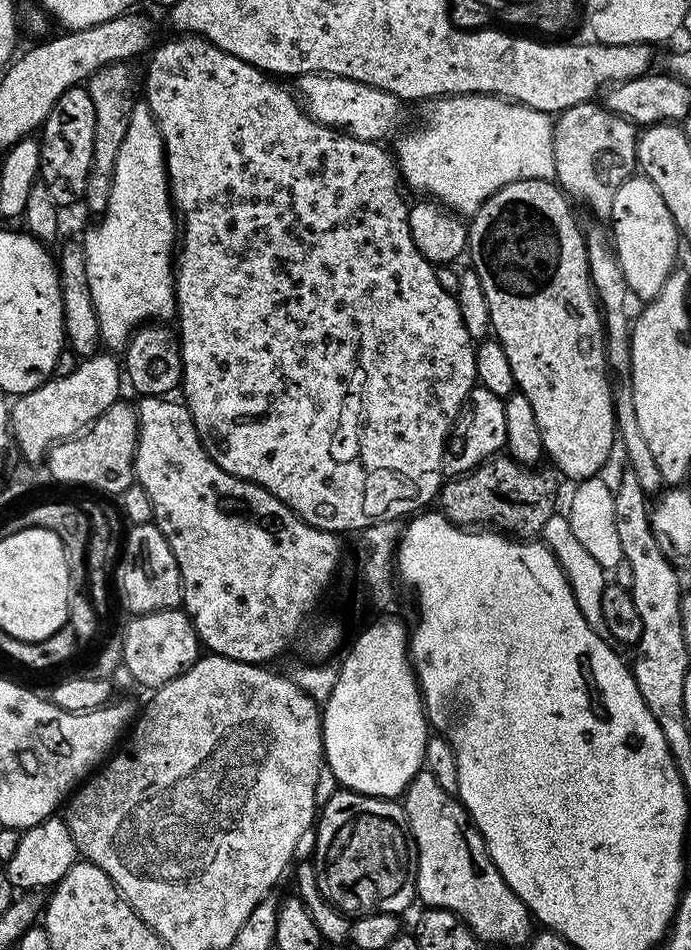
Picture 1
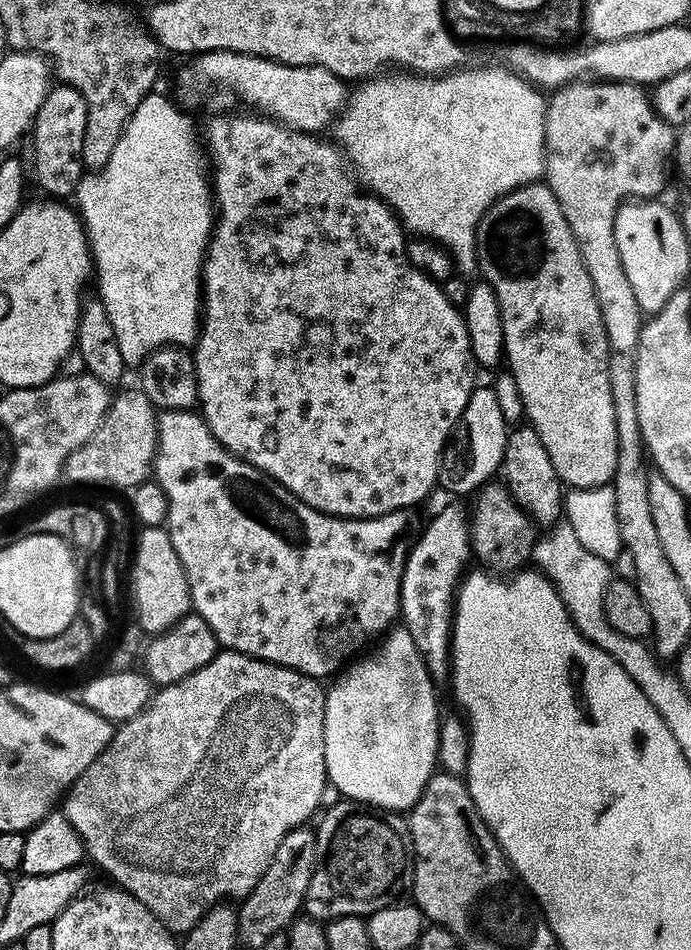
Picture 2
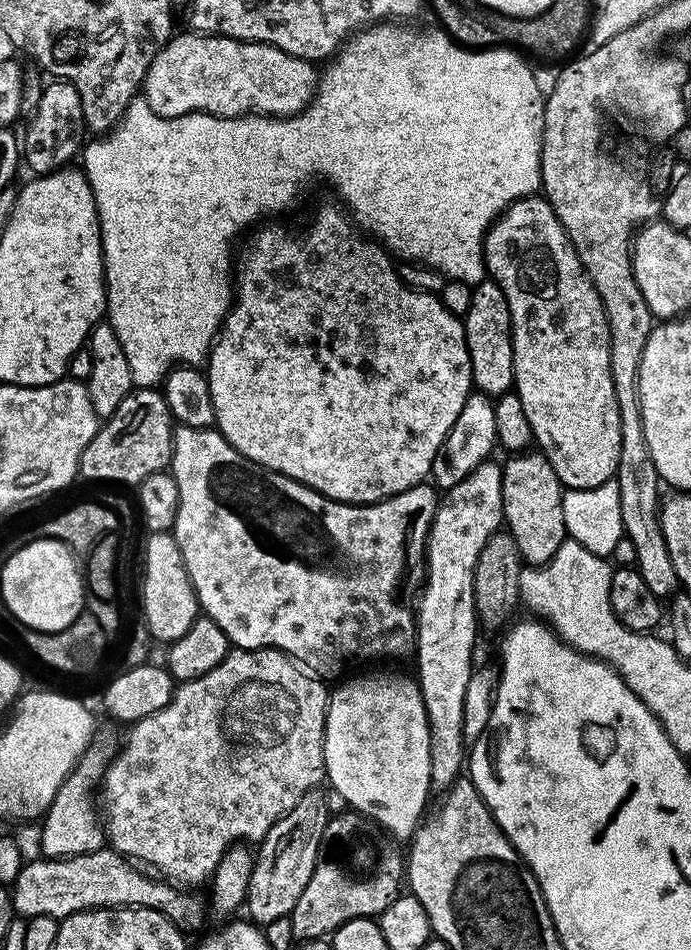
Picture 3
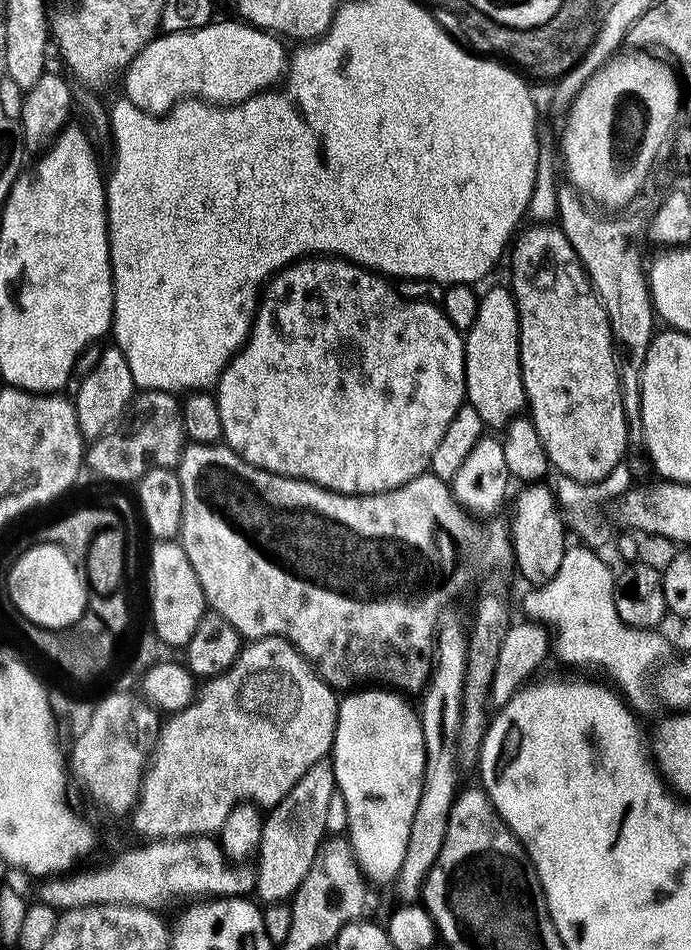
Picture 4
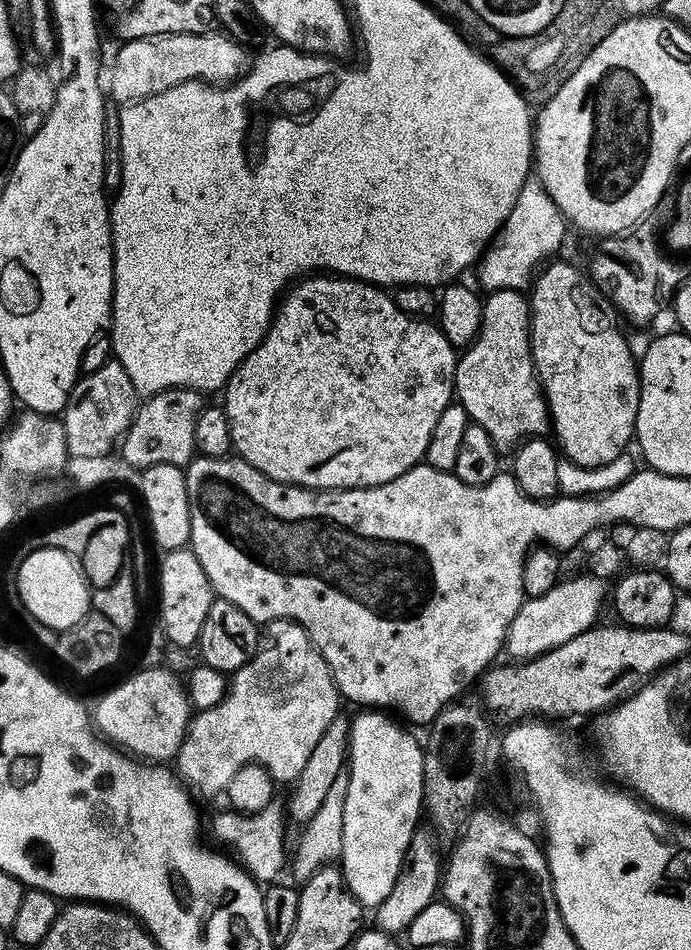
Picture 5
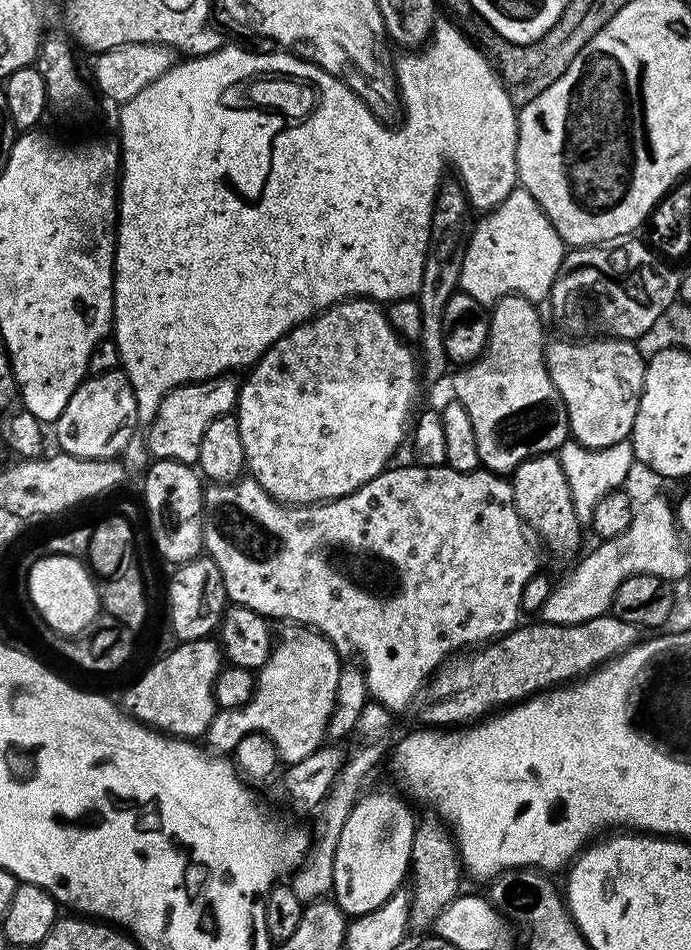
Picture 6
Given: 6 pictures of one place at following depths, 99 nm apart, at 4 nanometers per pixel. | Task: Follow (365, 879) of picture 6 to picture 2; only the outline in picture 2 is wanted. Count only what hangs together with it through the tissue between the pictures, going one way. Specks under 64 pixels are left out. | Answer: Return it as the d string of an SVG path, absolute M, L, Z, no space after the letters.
M403 626L393 627L375 648L376 652L367 653L368 660L357 659L351 666L345 667L335 681L337 684L327 689L324 719L326 770L331 787L337 788L341 797L361 800L373 808L403 813L418 802L426 782L437 767L442 711L436 705L437 685L428 672L422 654L418 654L418 646L414 646L414 638L410 638Z

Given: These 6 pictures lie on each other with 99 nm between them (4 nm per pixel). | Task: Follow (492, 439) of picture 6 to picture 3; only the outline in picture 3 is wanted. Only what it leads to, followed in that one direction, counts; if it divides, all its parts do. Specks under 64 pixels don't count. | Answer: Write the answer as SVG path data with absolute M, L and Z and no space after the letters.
M486 278L473 287L470 310L462 318L464 337L470 354L472 382L487 396L499 398L514 388L514 346L512 345L512 323L510 306L506 306L505 295L495 280Z

